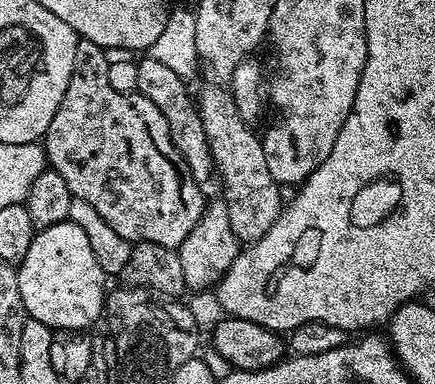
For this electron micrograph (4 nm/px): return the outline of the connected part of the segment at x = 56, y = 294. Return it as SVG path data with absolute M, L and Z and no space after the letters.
M72 221L53 224L37 231L24 260L17 267L20 300L29 317L40 320L45 326L60 330L85 331L104 314L108 293L108 275L100 268L92 243Z

